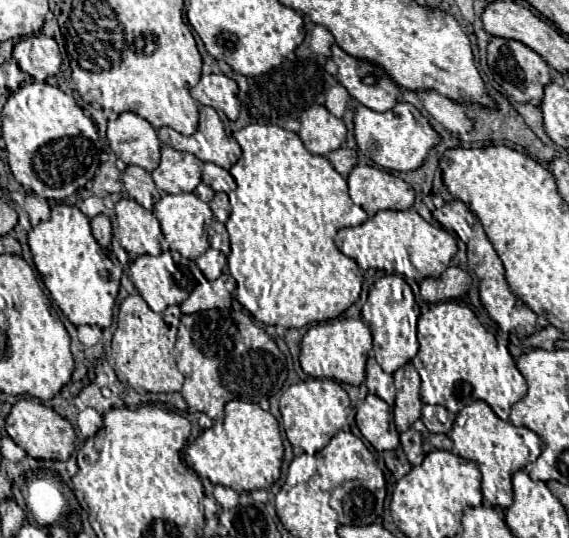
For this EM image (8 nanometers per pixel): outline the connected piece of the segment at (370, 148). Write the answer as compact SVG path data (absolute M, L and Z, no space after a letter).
M399 102L387 112L375 112L367 106L359 106L355 112L355 140L359 150L375 164L387 170L411 172L425 162L429 150L441 142L441 136L413 104Z

